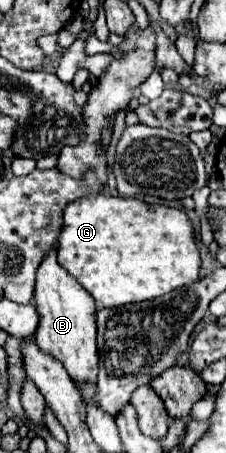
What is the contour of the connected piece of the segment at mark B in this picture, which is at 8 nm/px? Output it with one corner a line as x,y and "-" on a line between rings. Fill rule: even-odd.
56,248
46,254
36,272
36,292
34,300
40,312
40,324
36,330
36,344
46,354
60,360
78,386
96,384
98,376
98,348
96,348
96,304
86,290
66,274
66,270
56,262

